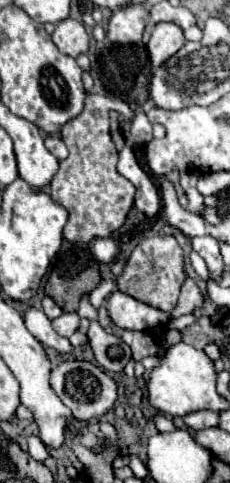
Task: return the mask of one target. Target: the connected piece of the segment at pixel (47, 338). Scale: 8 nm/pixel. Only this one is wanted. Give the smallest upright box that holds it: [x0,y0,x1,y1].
[22,306,72,354]

